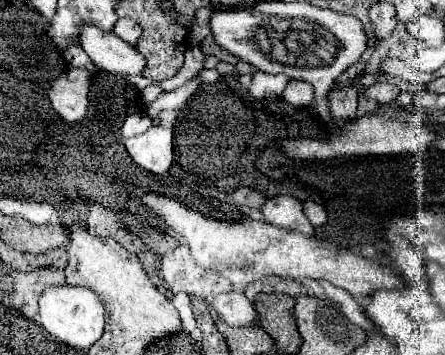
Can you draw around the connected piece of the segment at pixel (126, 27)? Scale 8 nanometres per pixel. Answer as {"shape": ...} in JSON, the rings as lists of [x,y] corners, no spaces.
{"shape":[[[119,18],[113,32],[123,40],[123,42],[129,42],[129,44],[135,44],[141,36],[141,26],[135,22],[135,20],[125,20],[125,18]]]}

